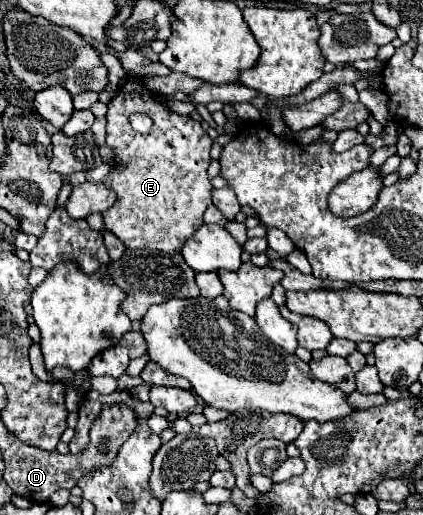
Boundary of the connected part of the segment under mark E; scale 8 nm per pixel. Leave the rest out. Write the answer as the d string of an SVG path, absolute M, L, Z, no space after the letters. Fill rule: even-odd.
M128 77L118 95L108 101L106 143L116 151L116 159L104 183L118 193L118 199L102 213L104 227L128 249L180 251L180 245L200 227L202 213L212 203L212 185L206 175L210 135L198 121L170 113L142 85L142 79ZM138 111L154 119L150 135L140 135L130 127L130 115Z

